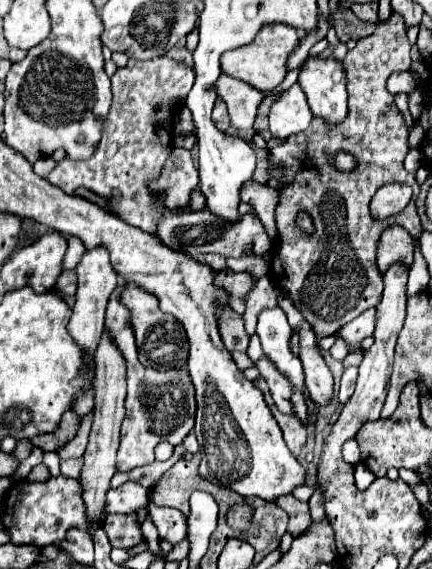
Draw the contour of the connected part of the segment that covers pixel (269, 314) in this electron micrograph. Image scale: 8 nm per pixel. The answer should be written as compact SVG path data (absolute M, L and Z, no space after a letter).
M280 307L274 309L264 309L258 315L258 329L256 335L260 337L262 349L266 353L266 357L270 357L270 361L276 365L276 369L280 373L284 373L290 383L294 385L294 411L298 415L300 421L306 419L306 403L302 397L302 389L304 389L304 373L302 373L302 363L298 357L294 357L290 353L288 341L292 335L292 327L288 325L288 319L284 315L284 311Z

